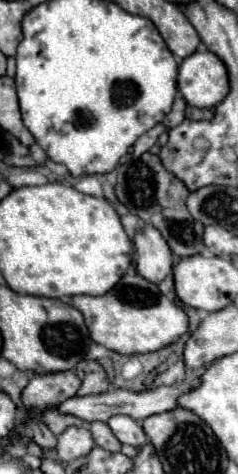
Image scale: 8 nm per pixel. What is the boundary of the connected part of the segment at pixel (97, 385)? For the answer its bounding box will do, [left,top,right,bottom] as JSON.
[75,360,109,396]

